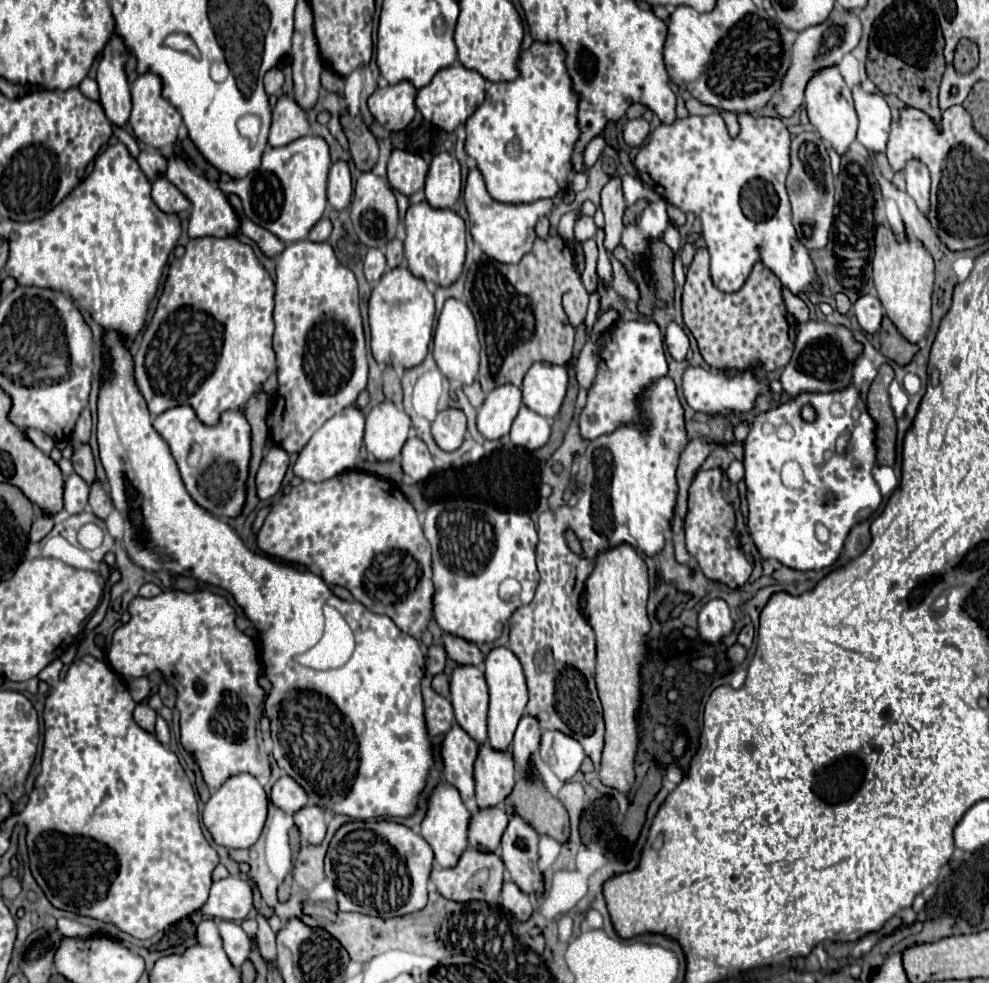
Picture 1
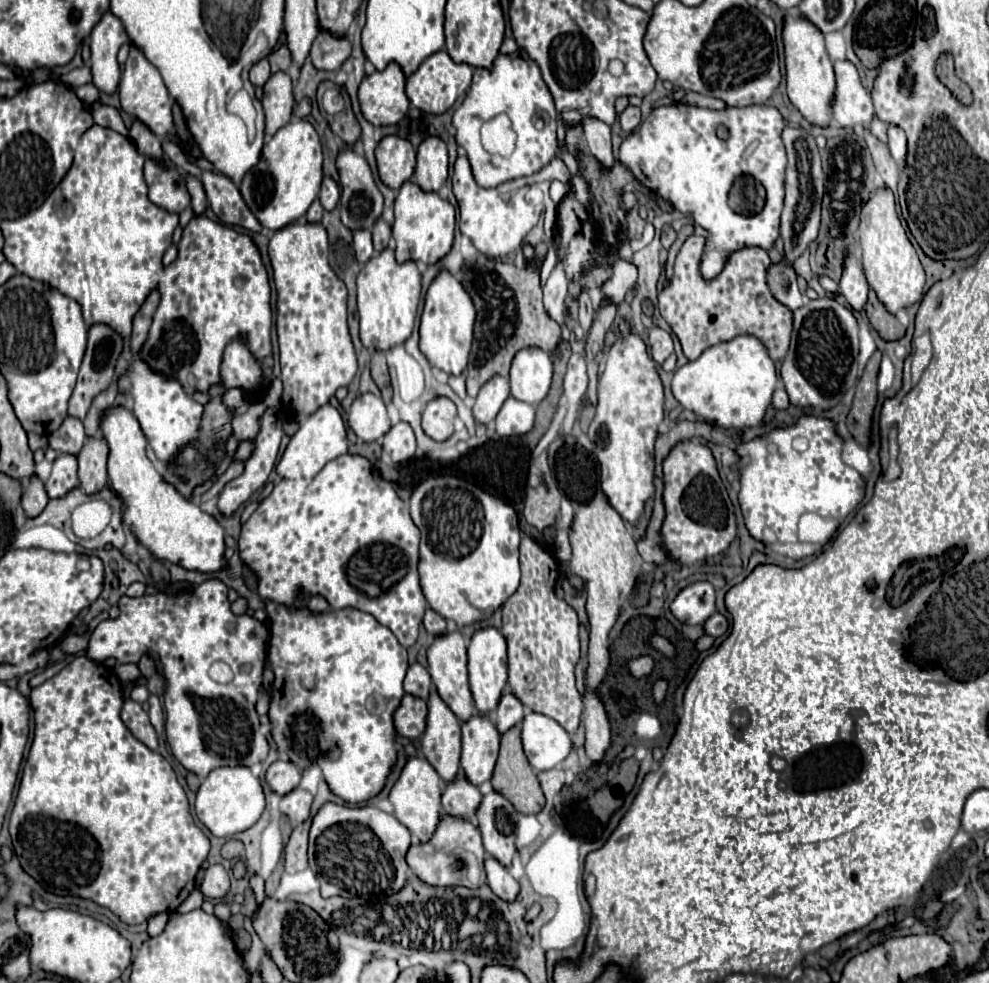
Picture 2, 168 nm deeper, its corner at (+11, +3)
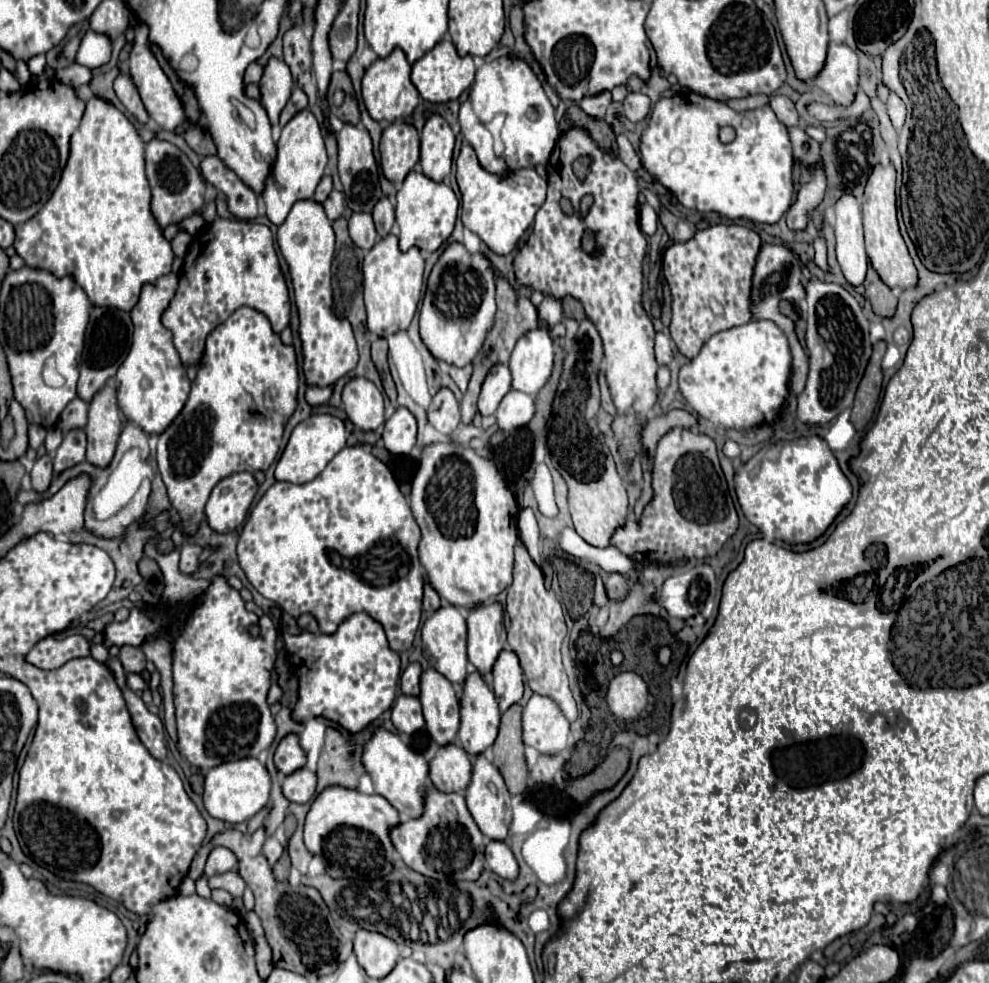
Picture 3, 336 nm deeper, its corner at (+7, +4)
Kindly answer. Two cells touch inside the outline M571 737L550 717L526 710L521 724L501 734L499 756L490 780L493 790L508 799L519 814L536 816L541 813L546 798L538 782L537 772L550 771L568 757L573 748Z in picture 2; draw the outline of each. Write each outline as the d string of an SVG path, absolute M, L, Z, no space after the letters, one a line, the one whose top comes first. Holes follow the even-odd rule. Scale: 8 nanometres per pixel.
M526 710L521 722L521 743L535 772L550 771L568 757L572 735L541 713Z
M521 724L512 727L506 733L501 734L501 745L499 745L499 756L491 777L493 790L502 794L517 809L519 814L534 815L541 813L545 807L546 798L542 786L538 782L537 772L530 766L521 743Z

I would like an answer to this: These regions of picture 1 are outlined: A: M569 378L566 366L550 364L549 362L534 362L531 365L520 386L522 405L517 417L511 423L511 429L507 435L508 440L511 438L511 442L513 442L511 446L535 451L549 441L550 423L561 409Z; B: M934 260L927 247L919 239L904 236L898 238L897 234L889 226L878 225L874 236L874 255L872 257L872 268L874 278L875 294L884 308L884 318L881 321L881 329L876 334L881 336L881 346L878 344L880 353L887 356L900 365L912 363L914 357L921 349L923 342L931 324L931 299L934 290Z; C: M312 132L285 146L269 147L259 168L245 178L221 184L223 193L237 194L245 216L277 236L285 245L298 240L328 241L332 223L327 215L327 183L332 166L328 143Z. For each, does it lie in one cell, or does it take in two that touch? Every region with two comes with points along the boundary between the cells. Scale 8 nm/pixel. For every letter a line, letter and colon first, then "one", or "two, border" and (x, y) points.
A: two, border (522, 405), (526, 405), (550, 420)
B: two, border (885, 315), (903, 336), (919, 344)
C: two, border (326, 214), (312, 226), (307, 236), (308, 238)

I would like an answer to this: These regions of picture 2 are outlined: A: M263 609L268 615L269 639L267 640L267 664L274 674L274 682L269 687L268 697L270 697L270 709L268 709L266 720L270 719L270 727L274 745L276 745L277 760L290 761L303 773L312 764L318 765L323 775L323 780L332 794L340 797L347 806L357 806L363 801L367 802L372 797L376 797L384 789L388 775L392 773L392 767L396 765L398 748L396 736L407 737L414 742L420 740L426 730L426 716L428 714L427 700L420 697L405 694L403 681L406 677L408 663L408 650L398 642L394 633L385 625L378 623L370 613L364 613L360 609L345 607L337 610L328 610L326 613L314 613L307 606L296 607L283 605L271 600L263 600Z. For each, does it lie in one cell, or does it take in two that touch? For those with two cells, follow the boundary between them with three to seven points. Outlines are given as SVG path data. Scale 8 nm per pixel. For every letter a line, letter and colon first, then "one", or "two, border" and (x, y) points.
A: two, border (404, 693), (400, 704), (393, 713), (393, 725), (399, 734)

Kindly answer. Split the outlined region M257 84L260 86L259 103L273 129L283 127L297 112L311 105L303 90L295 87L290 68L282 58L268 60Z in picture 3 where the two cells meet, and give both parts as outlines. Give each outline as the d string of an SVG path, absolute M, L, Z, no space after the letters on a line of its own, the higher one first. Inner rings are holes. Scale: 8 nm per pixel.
M270 58L263 66L262 78L257 84L260 86L259 103L265 109L271 127L278 129L282 109L295 88L289 66L282 58Z
M297 87L293 88L290 98L284 109L282 109L281 116L279 117L279 128L286 125L297 112L305 110L307 107L310 107L310 105L311 102L303 90L300 90L300 88Z

